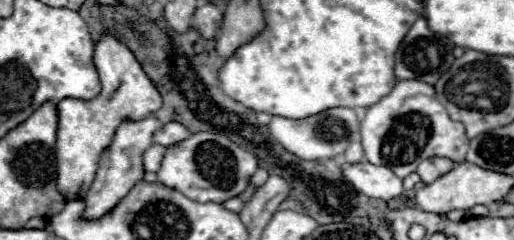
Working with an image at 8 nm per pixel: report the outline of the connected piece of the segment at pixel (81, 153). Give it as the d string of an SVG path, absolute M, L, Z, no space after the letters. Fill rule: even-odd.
M102 33L94 47L94 65L102 83L102 91L96 99L62 99L58 103L58 191L70 199L82 199L90 189L100 155L112 143L116 127L122 119L144 119L162 107L162 97L150 77L140 67L132 51L118 41L112 33Z

